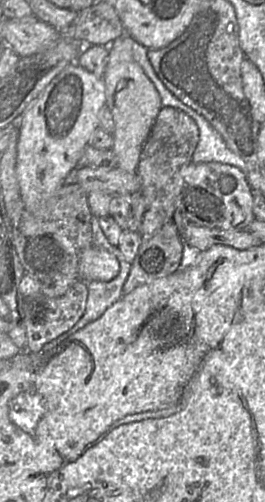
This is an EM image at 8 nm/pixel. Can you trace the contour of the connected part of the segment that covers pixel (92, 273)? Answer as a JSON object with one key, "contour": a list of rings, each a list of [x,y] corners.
{"contour":[[[92,244],[85,248],[79,258],[79,280],[109,282],[117,277],[120,266],[117,258],[103,248]]]}

